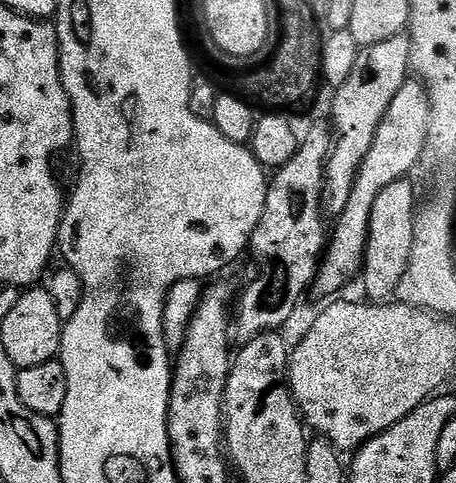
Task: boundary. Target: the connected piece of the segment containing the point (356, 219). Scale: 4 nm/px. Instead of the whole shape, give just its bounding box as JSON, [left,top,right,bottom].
[310,79,430,299]

